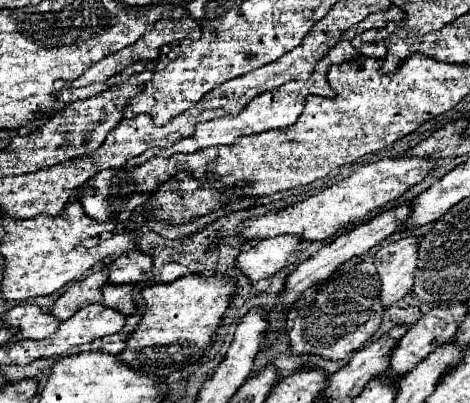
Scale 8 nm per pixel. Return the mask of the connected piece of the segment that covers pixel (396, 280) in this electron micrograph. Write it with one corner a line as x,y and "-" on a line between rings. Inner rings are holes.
407,236
397,242
383,244
373,256
381,276
381,300
385,308
401,300
411,290
417,270
419,242
421,236

